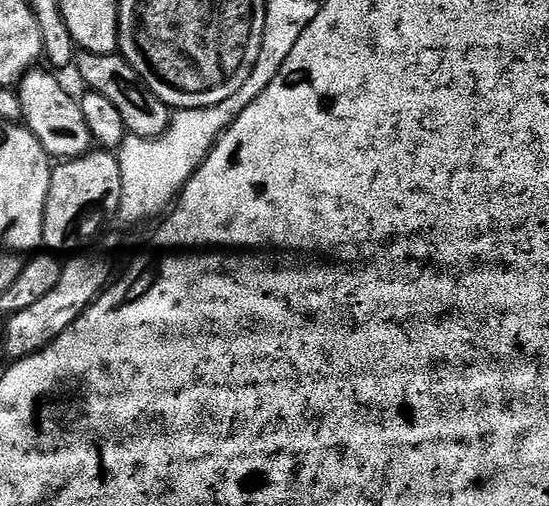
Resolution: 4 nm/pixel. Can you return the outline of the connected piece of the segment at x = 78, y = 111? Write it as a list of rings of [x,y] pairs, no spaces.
[[[35,68],[29,70],[17,83],[16,89],[24,124],[40,140],[46,153],[54,160],[69,160],[88,154],[92,149],[92,139],[88,132],[88,124],[84,124],[81,101],[73,98],[64,87],[58,83],[58,78],[49,69]]]

